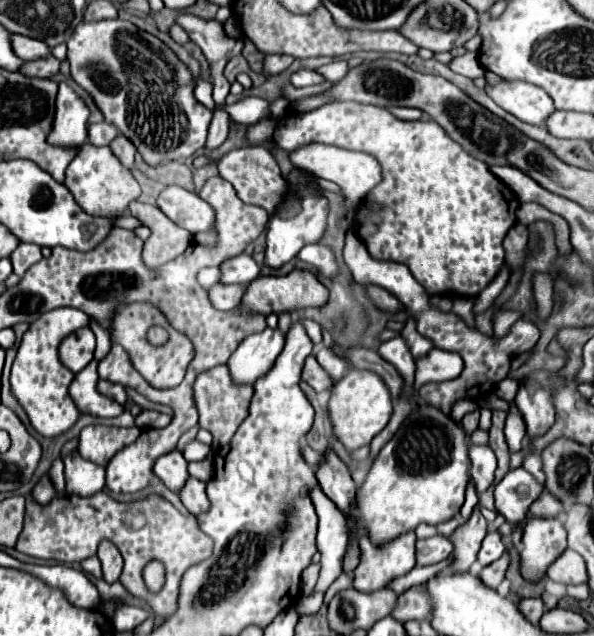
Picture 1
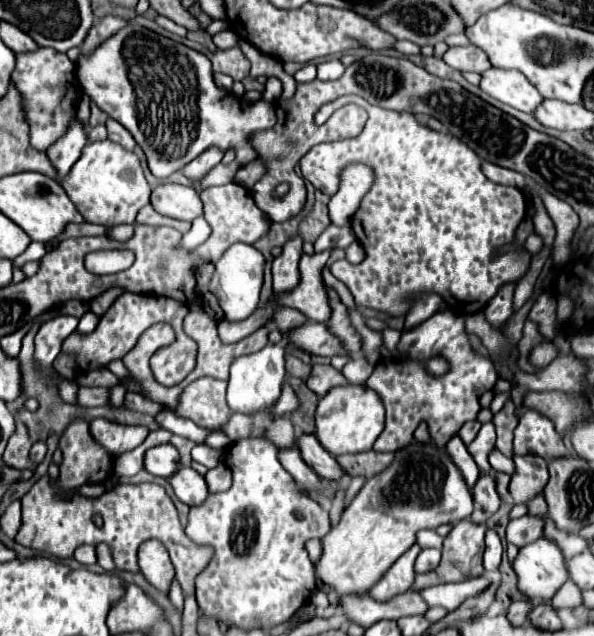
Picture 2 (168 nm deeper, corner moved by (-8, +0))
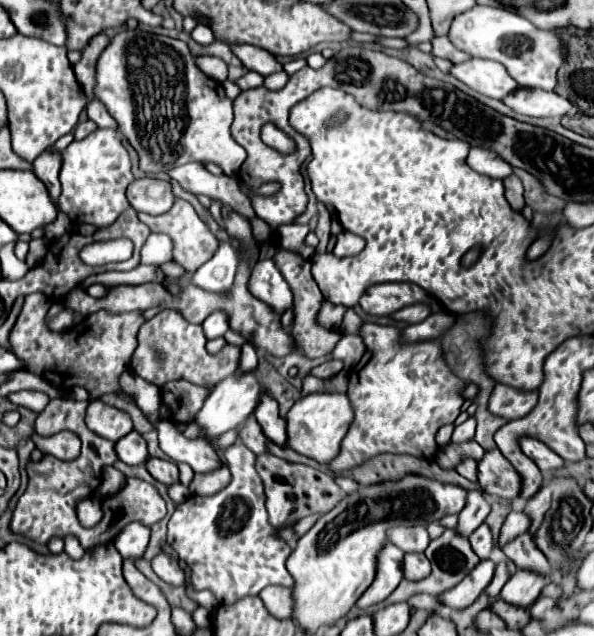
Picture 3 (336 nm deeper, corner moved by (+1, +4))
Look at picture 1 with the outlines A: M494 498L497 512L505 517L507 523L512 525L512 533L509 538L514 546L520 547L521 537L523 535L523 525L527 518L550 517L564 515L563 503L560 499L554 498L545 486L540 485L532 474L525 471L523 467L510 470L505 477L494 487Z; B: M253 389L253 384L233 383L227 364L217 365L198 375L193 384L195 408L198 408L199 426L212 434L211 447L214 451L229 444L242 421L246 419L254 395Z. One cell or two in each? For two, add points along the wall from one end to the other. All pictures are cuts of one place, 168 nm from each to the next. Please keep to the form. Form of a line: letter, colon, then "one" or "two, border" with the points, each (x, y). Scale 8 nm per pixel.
A: two, border (544, 487), (527, 510), (527, 517)
B: one

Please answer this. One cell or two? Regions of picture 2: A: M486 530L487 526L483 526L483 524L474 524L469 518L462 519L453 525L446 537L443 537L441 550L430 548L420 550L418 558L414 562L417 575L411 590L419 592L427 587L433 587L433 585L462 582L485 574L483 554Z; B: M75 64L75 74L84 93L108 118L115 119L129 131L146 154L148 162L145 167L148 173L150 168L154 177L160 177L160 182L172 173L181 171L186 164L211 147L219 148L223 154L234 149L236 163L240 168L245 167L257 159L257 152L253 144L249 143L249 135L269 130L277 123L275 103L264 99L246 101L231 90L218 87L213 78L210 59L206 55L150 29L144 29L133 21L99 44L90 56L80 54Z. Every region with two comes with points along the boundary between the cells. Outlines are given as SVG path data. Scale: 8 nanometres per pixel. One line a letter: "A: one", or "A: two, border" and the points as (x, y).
A: two, border (441, 550), (439, 563), (431, 570), (417, 574)
B: one

